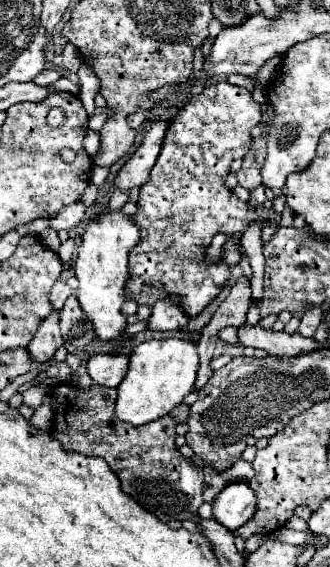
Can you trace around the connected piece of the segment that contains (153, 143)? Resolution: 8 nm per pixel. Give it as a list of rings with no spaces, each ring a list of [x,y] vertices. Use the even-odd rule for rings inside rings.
[[[165,121],[153,123],[153,127],[147,131],[141,147],[119,169],[119,173],[115,177],[115,183],[113,183],[115,189],[131,191],[131,189],[141,187],[143,183],[147,183],[149,173],[151,173],[151,169],[153,169],[153,165],[159,157],[163,135],[165,135]]]

